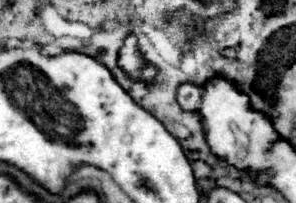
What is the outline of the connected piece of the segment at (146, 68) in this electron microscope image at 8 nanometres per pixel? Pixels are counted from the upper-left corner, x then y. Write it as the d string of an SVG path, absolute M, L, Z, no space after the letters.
M133 32L125 36L121 46L121 70L133 82L143 82L143 84L155 84L155 78L159 72L157 66L153 66L141 56L137 46L137 36Z

